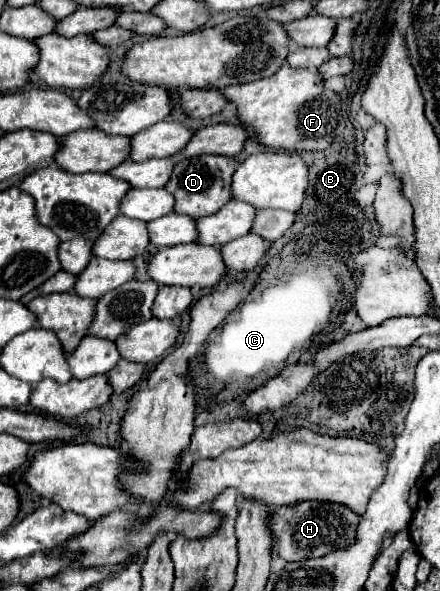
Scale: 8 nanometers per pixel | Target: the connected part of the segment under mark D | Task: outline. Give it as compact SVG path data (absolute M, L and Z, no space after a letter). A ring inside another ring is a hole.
M199 155L191 159L183 159L175 165L167 191L175 197L175 211L181 215L193 215L195 219L217 213L231 199L231 165L233 173L237 169L237 161L225 155Z

